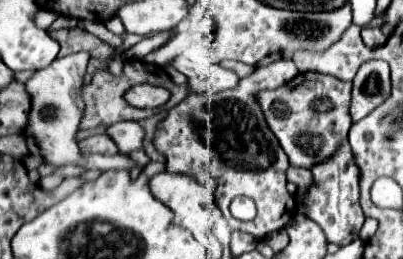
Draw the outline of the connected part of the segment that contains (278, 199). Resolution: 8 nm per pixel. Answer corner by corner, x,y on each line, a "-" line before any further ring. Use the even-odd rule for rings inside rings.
277,61
271,67
255,69
255,73
241,79
239,87
233,91
189,95
169,111
155,135
155,145
167,159
167,171
195,177
199,183
203,181
213,191
229,227
251,233
257,239
283,229
293,219
297,201
295,195
287,191
287,169
291,163
267,127
253,93
281,87
295,75
295,63
-
239,195
247,195
255,201
257,217
253,221
239,221
229,213
229,203

